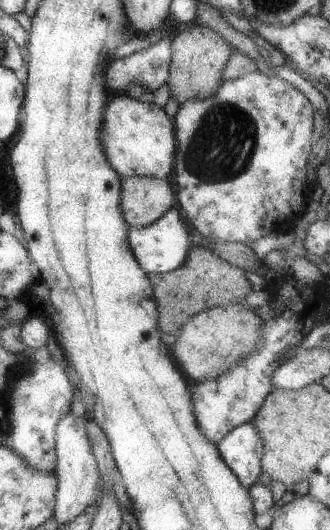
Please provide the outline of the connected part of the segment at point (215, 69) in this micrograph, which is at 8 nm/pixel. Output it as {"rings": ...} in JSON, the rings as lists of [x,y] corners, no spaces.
{"rings":[[[197,22],[172,32],[171,37],[172,60],[167,82],[171,96],[176,98],[178,105],[186,101],[204,100],[212,96],[222,84],[222,74],[234,52],[233,48],[218,32]]]}

